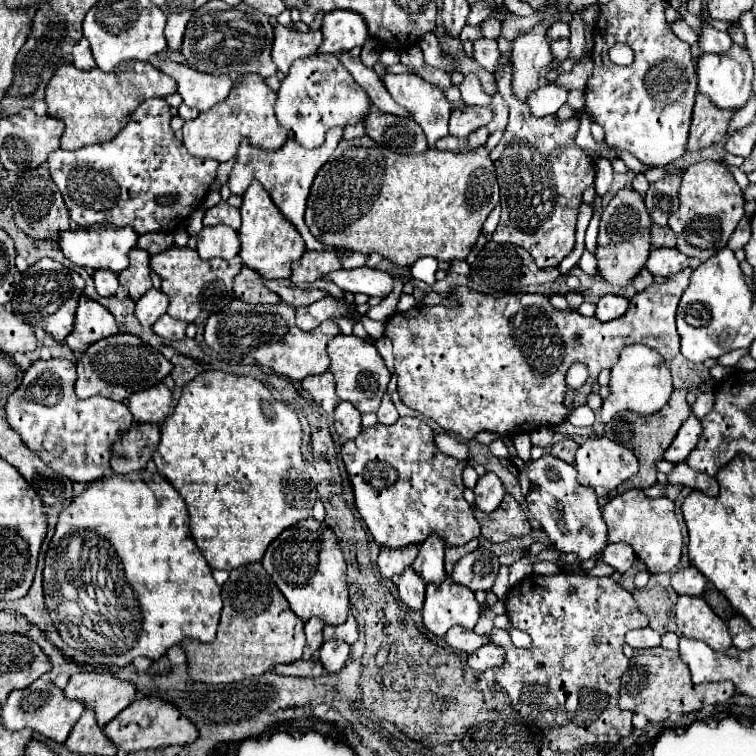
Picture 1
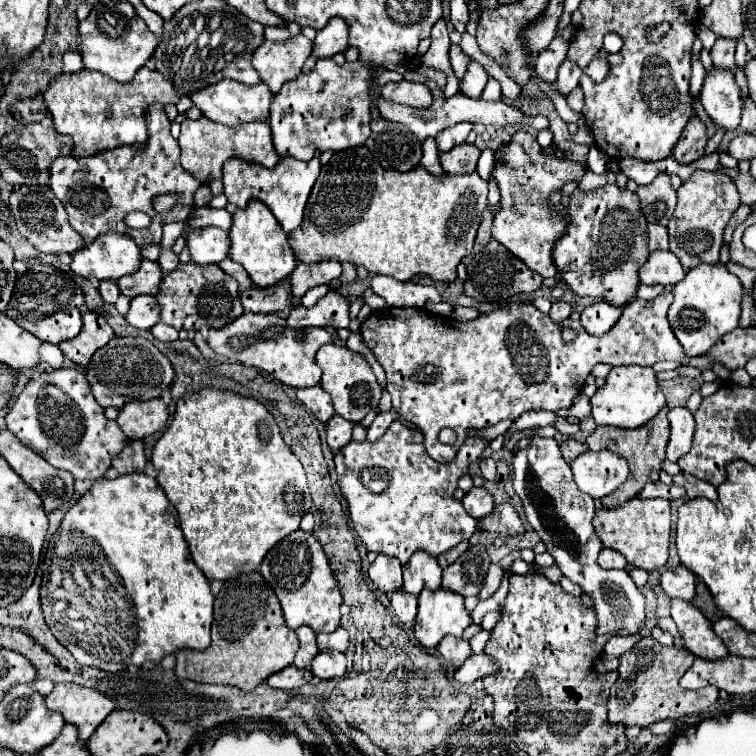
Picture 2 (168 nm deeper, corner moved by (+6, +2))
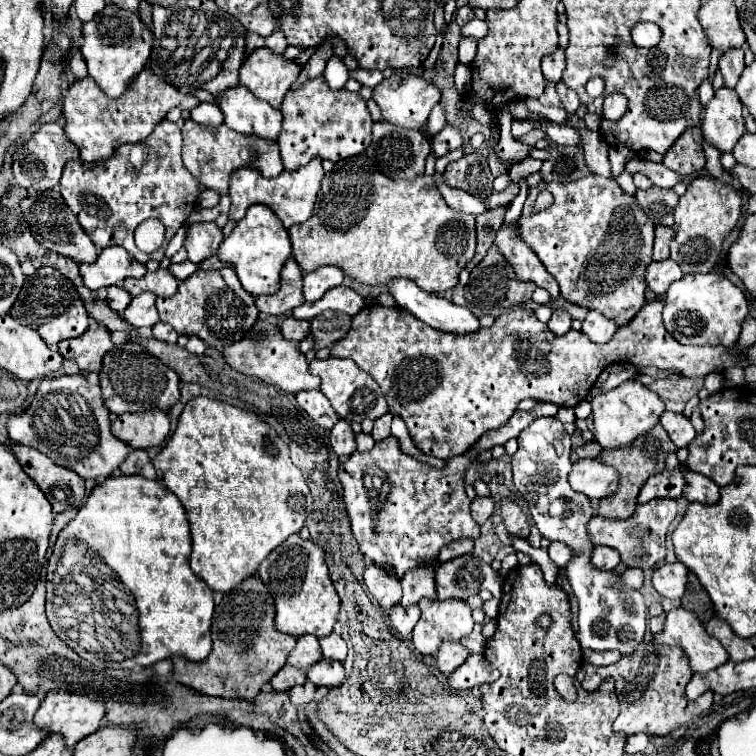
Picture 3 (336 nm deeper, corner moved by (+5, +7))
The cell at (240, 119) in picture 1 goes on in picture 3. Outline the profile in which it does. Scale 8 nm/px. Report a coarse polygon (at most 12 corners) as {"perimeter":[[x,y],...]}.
{"perimeter":[[183,125],[183,163],[203,187],[227,193],[229,175],[283,171],[275,141]]}

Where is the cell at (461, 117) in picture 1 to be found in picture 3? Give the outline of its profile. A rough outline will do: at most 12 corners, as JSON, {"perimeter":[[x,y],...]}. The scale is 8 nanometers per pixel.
{"perimeter":[[445,125],[431,141],[435,157],[463,145],[453,125]]}

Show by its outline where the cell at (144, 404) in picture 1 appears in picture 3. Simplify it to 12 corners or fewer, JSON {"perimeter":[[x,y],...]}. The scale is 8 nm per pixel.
{"perimeter":[[161,409],[125,413],[111,431],[133,449],[167,439]]}

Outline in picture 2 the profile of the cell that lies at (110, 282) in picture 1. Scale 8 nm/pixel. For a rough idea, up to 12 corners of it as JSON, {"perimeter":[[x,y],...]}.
{"perimeter":[[102,280],[98,292],[114,304],[120,290],[114,280]]}

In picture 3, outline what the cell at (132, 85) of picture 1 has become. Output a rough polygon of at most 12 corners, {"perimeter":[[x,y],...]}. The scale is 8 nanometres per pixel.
{"perimeter":[[147,69],[119,99],[93,79],[65,93],[65,133],[81,161],[147,139],[193,93]]}

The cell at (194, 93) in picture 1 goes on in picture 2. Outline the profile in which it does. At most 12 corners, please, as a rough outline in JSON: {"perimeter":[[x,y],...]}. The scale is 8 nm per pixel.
{"perimeter":[[224,78],[188,94],[206,118],[268,120],[272,92]]}

